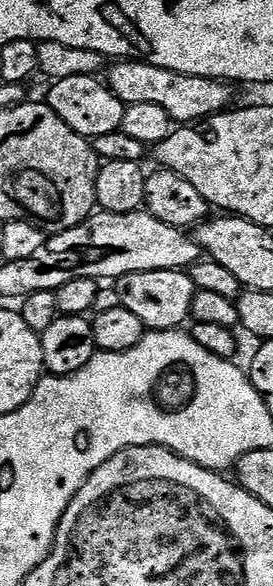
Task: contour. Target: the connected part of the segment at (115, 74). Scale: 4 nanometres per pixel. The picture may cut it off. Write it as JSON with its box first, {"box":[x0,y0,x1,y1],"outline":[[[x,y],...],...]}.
{"box":[106,60,232,126],"outline":[[[124,60],[113,64],[116,65],[112,69],[111,67],[107,69],[109,72],[108,76],[106,75],[106,83],[124,105],[162,106],[162,110],[166,110],[166,114],[170,114],[170,118],[177,125],[192,126],[197,122],[207,121],[209,116],[216,116],[231,105],[228,104],[232,100],[231,83],[190,74],[178,74],[174,70],[166,70],[139,60]]]}

